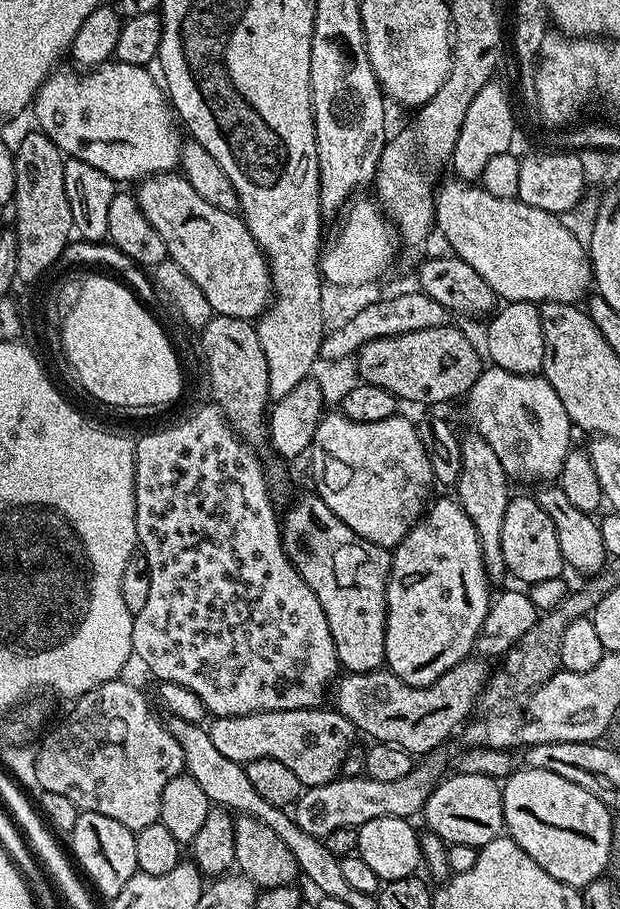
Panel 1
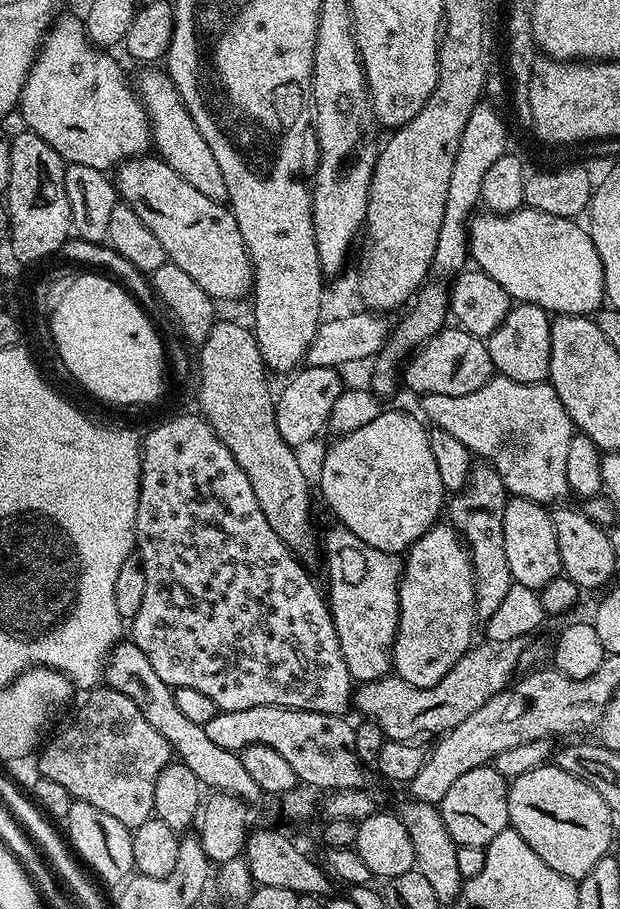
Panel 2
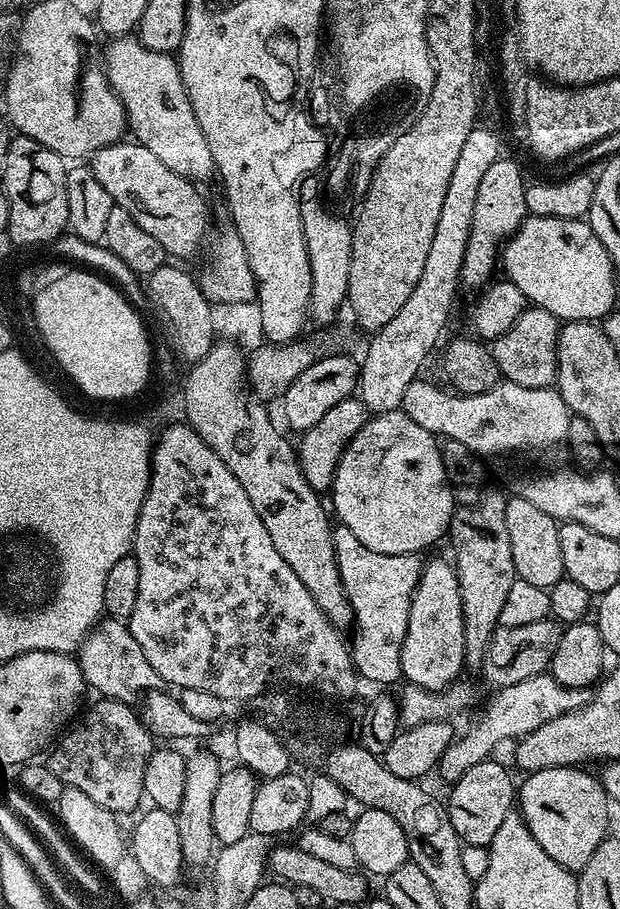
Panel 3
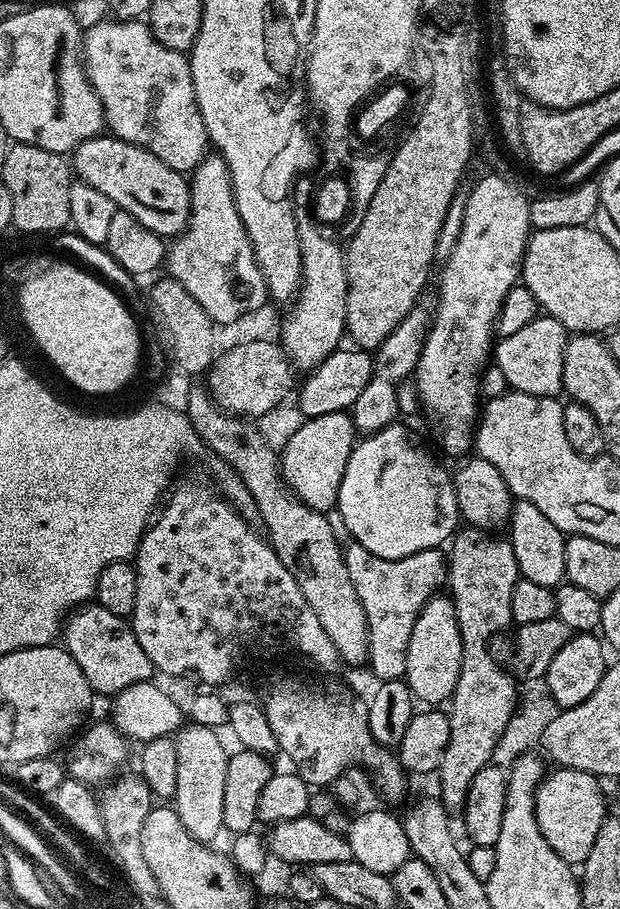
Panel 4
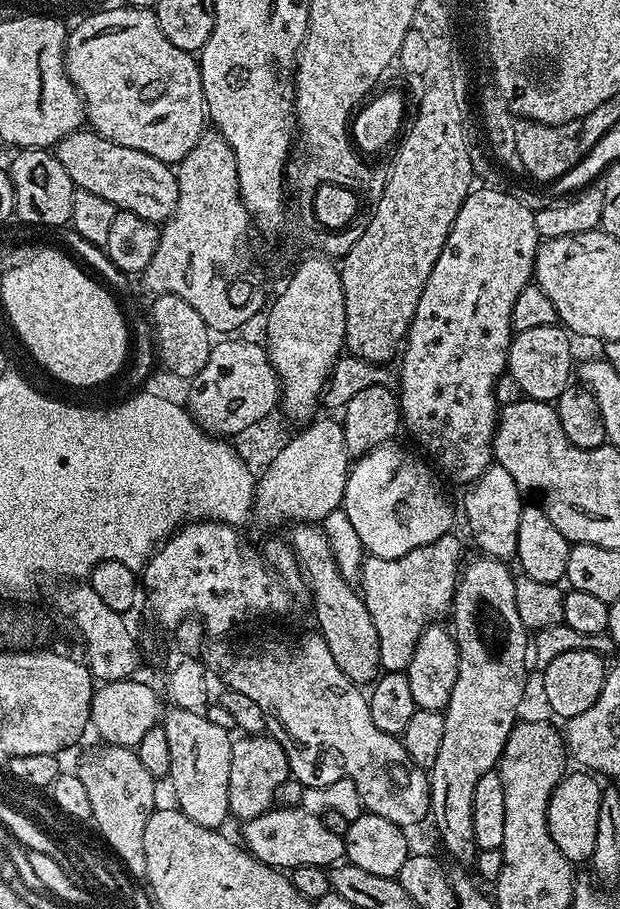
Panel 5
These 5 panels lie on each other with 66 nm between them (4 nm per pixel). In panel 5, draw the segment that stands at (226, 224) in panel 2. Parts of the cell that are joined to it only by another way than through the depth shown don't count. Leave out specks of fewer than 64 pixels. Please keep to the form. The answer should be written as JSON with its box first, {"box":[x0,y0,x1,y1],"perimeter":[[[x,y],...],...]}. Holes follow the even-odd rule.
{"box":[54,130,178,226],"perimeter":[[[81,130],[59,140],[54,145],[54,151],[58,162],[62,162],[66,174],[70,174],[72,183],[77,188],[90,190],[90,194],[99,194],[119,211],[138,214],[138,218],[146,218],[150,223],[160,226],[172,217],[178,206],[178,182],[175,171],[158,158],[150,158],[150,154],[142,154],[142,150],[130,150],[130,146],[118,146],[118,142],[110,142],[97,132]]]}

